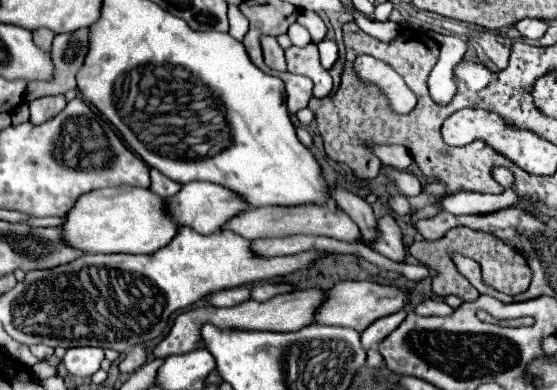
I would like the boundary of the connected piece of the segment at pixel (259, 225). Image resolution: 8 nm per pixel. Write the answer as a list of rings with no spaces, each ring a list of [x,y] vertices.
[[[267,206],[267,208],[249,208],[241,214],[229,218],[221,230],[231,230],[239,234],[245,240],[257,240],[257,238],[277,238],[277,236],[291,236],[291,234],[317,234],[317,236],[331,236],[343,242],[359,242],[359,228],[357,224],[345,214],[345,212],[331,212],[321,206],[295,206],[295,208],[279,208],[279,206]]]

